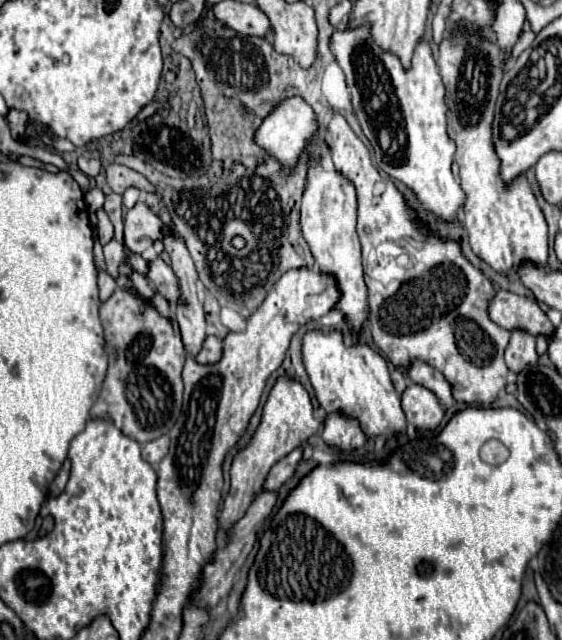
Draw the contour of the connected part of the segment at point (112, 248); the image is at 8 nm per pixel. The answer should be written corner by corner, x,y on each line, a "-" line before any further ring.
110,240
106,246
104,246
104,258
106,258
106,270
110,276
118,276
118,264
122,262
124,258
124,246
118,242
118,240

